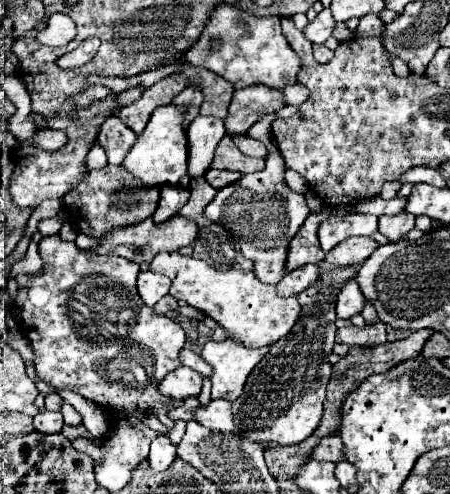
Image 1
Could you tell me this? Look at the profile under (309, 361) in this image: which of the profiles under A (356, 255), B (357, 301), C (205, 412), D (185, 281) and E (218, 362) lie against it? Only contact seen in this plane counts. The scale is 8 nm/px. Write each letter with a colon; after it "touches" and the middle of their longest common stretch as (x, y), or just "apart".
A: touches (347, 265)
B: touches (338, 294)
C: touches (232, 419)
D: touches (294, 322)
E: touches (249, 373)

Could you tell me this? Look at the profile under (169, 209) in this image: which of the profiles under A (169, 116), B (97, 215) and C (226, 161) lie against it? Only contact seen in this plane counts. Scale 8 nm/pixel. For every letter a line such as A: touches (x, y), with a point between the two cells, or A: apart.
A: touches (169, 183)
B: touches (158, 201)
C: apart

